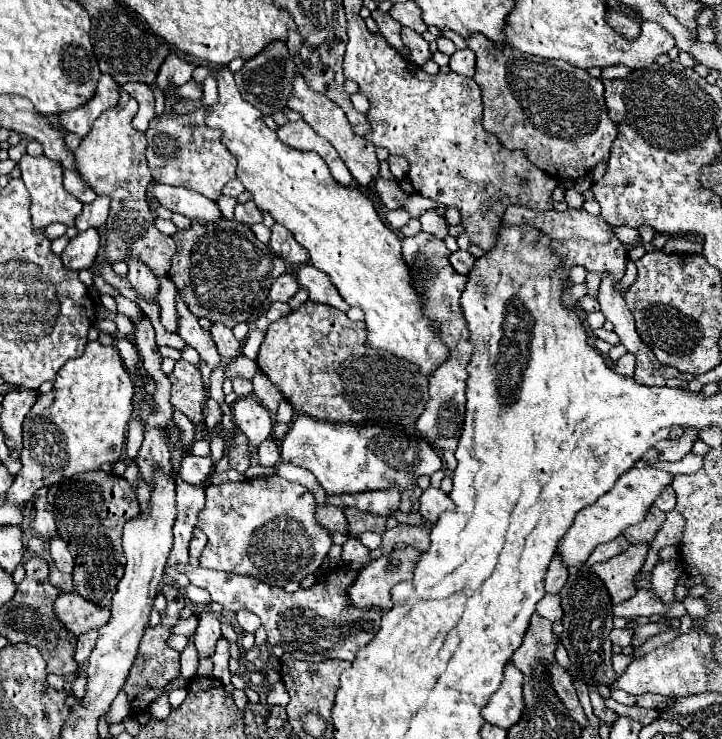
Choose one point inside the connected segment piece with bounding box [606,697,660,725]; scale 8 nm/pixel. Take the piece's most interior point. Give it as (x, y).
(644, 716)

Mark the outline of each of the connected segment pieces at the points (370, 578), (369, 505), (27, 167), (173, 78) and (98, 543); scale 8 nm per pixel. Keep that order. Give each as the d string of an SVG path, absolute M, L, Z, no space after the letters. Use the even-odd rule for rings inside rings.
M414 547L394 549L388 555L374 559L364 567L350 587L350 597L356 607L392 607L390 589L412 577L412 569L420 557L420 551Z
M390 487L390 489L380 489L380 491L364 491L364 493L352 493L352 495L340 495L340 497L326 497L330 505L338 507L358 507L362 511L378 513L378 515L390 515L390 511L400 507L400 497L402 489L400 487Z
M22 155L18 167L22 171L22 181L26 183L26 189L30 191L30 197L32 197L30 213L32 213L34 229L46 227L46 225L50 225L54 221L60 221L60 223L64 223L68 227L74 227L76 217L82 211L82 203L64 189L64 185L62 185L62 167L58 163L52 163L44 155L40 155L40 157Z
M170 53L158 73L158 79L156 79L156 87L160 87L162 91L170 85L170 83L176 83L176 85L184 85L186 81L192 79L192 73L194 73L196 65L192 61L186 61L182 59L180 55L176 53Z
M98 469L50 485L46 497L54 507L56 529L74 557L72 577L76 593L84 595L92 603L108 607L124 573L124 551L120 541L122 529L126 521L138 515L136 489L124 477Z

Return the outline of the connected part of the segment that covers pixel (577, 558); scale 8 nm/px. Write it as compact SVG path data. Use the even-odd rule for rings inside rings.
M632 467L630 471L620 475L620 479L614 483L614 487L606 495L602 495L592 507L586 507L580 513L576 513L574 525L558 545L558 553L562 555L566 565L584 563L598 545L608 543L614 537L622 535L626 527L644 521L648 509L662 495L662 491L670 487L672 479L674 479L672 473L656 467Z

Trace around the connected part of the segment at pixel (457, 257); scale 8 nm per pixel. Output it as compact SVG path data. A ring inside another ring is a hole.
M454 251L450 255L450 265L460 273L460 275L468 275L468 269L472 269L472 261L474 257L468 251Z

